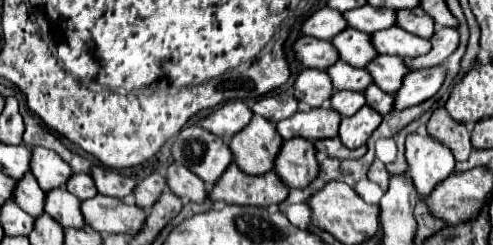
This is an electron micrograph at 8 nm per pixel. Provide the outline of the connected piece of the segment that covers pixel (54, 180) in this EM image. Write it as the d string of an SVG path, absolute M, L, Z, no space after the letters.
M43 146L31 148L31 172L45 192L63 186L73 174L71 168L53 150Z

